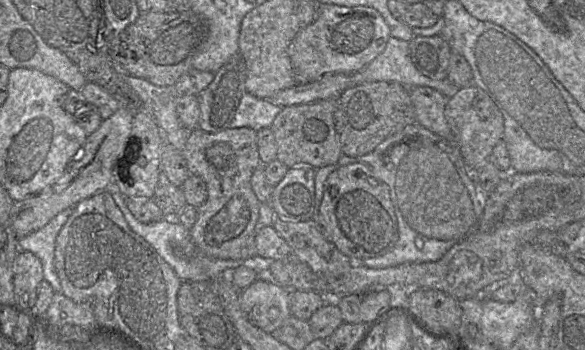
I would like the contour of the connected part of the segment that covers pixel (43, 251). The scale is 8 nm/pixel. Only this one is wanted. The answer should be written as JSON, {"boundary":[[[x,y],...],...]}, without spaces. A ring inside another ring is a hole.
{"boundary":[[[73,208],[61,211],[41,229],[18,240],[19,250],[29,251],[40,259],[43,279],[52,286],[55,293],[62,293],[61,282],[54,267],[55,241],[72,212]]]}

